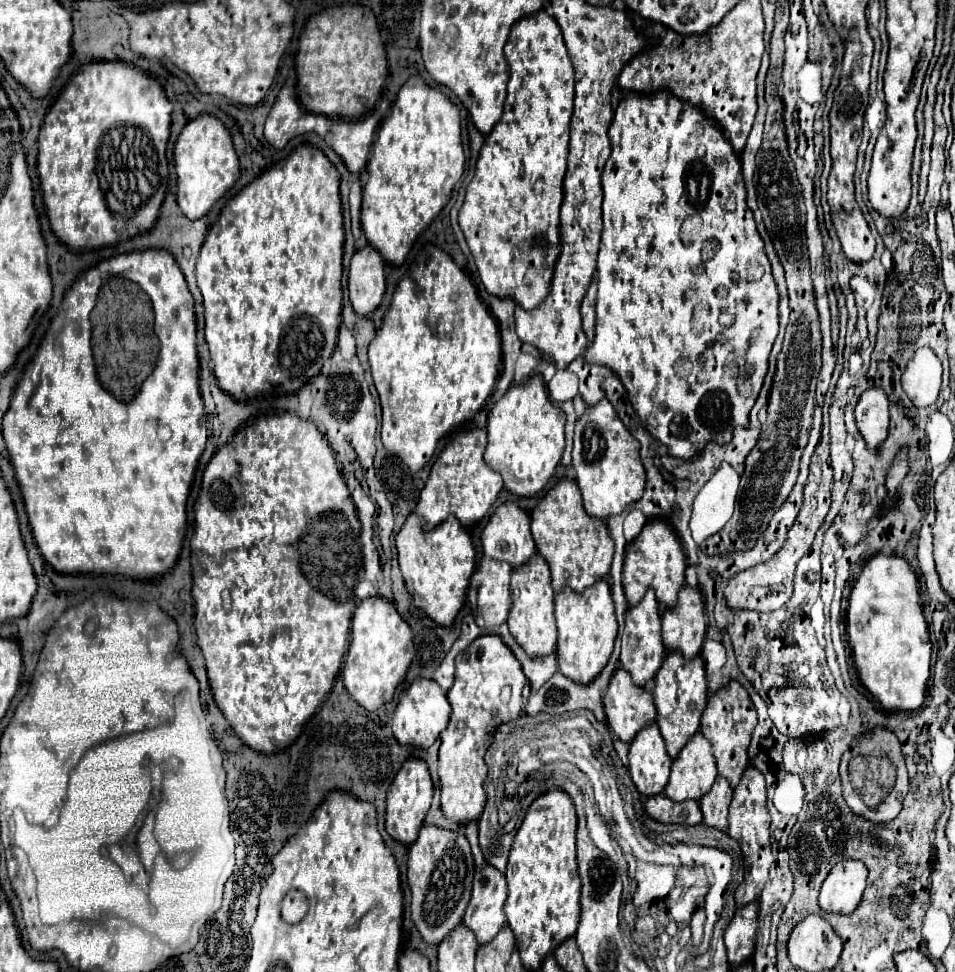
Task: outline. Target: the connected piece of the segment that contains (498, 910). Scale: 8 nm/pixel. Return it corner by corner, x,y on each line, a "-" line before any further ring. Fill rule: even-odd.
486,865
476,871
472,899
464,913
464,925
474,933
478,945
490,943
498,929
504,927
506,895
506,879
498,869

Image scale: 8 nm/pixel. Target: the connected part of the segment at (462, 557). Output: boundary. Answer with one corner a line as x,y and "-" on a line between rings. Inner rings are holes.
412,513
396,535
396,549
406,587
414,597
414,605
418,605
418,609
424,611
436,625
450,629
466,601
470,577
476,569
476,549
468,531
454,515
450,515
450,519
440,523
436,529
424,531
422,519

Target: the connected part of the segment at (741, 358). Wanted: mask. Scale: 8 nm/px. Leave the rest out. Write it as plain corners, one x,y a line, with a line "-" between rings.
670,91
666,93
628,93
610,125
610,143
612,153
606,161
602,187
604,187
604,229
598,253
598,301
596,301
596,337
588,349
604,363
604,367
612,369
622,385
628,391
628,399
636,409
644,427
668,447
668,453
678,459
692,459
704,447
714,441
724,445
732,439
732,431
736,427
748,427
748,415
754,407
758,393
762,389
768,357
778,335
778,289
770,271
770,261
764,253
764,241
760,239
754,223
754,215
746,205
746,189
742,185
742,169
738,155
730,149
730,143
722,139
722,133
698,113
698,109
690,109
684,101
678,101

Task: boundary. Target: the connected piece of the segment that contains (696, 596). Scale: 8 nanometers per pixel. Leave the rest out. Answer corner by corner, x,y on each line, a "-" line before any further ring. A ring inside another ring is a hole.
684,585
678,605
662,615
662,643
670,651
682,653
686,659
698,657
706,635
704,601
698,589

